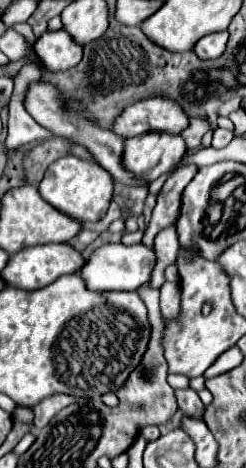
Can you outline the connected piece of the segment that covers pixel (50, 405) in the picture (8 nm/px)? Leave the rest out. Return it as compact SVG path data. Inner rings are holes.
M53 394L49 398L45 398L43 402L39 402L37 406L33 406L33 412L35 412L35 428L45 428L53 416L57 416L63 408L67 408L69 404L75 402L75 396L69 396L69 394Z

